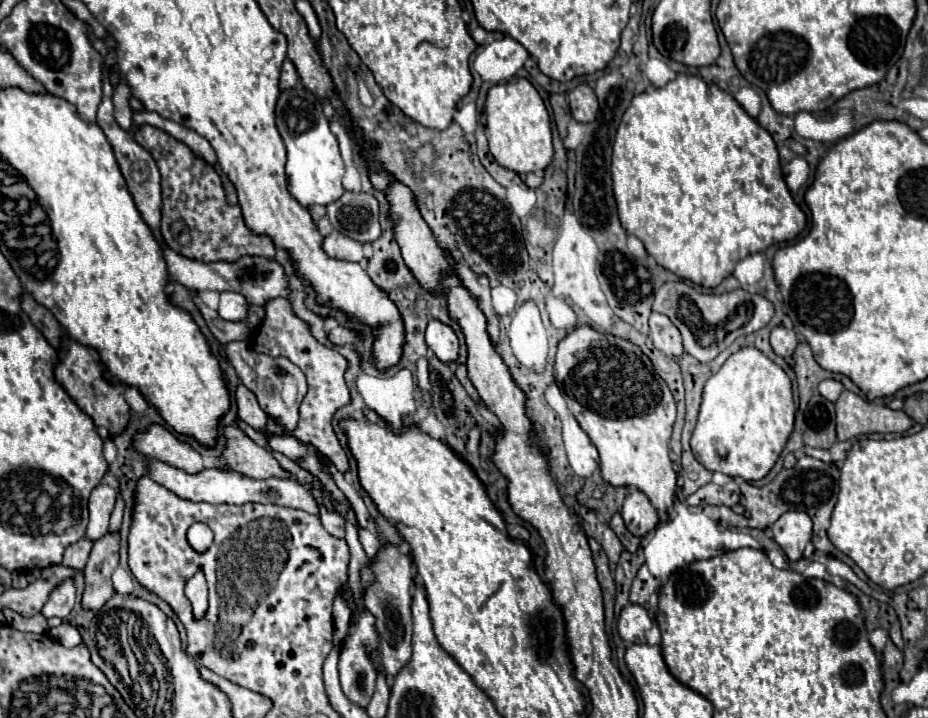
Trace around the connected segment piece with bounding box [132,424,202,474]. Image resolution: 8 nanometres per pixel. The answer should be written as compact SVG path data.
M150 424L144 432L138 432L132 438L132 446L150 458L182 468L188 474L202 470L202 456L160 424Z

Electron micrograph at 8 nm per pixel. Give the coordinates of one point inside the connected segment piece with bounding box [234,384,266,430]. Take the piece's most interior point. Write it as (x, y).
(248, 409)

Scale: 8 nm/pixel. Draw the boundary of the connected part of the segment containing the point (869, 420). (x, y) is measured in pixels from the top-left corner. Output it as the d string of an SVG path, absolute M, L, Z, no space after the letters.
M844 390L836 400L836 432L838 440L850 440L860 434L902 434L912 420L902 410L872 404L862 396Z

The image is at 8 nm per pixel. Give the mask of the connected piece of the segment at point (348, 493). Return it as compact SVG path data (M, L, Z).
M331 462L328 463L328 466L332 478L336 482L336 485L340 488L340 490L342 490L342 492L350 502L356 514L357 522L360 528L369 527L370 524L368 520L369 515L362 498L359 496L357 491L346 482L344 474L339 472Z

